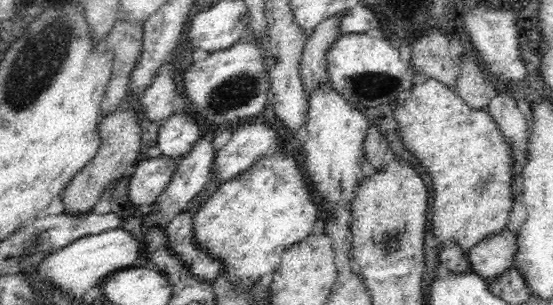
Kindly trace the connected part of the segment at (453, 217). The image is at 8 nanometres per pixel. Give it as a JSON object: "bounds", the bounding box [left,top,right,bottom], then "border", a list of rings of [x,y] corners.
{"bounds":[394,78,513,255],"border":[[[425,78],[415,83],[403,104],[394,108],[398,134],[404,147],[412,154],[415,164],[427,173],[435,187],[431,202],[431,226],[437,242],[445,245],[457,243],[468,255],[481,240],[500,234],[506,228],[511,212],[513,159],[509,141],[499,130],[497,123],[485,108],[471,108],[453,88],[434,78]]]}

